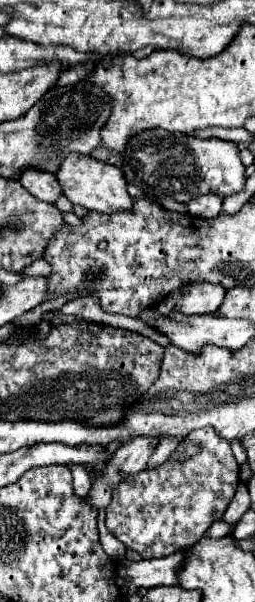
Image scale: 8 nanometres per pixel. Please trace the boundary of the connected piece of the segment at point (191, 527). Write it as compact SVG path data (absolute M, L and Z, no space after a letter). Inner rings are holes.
M203 427L187 435L187 439L171 453L171 457L155 469L139 471L137 475L127 475L119 485L115 485L115 493L111 503L107 505L107 529L125 543L127 549L137 551L143 559L165 557L183 547L193 547L201 535L211 527L213 521L219 521L231 503L235 489L239 483L239 465L231 453L231 447L225 439L215 435L213 427ZM187 445L197 445L199 451L189 459L181 459Z

